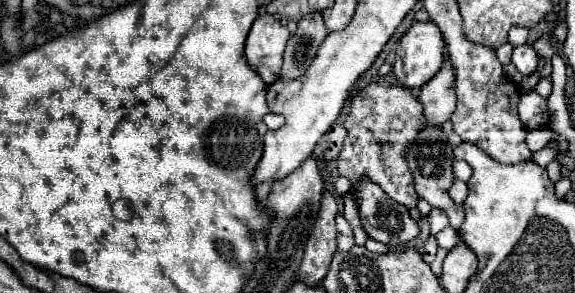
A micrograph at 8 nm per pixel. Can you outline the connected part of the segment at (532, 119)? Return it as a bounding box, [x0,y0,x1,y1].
[518,90,550,128]

